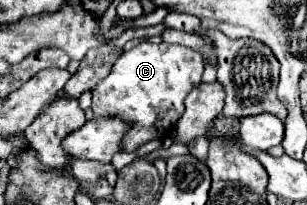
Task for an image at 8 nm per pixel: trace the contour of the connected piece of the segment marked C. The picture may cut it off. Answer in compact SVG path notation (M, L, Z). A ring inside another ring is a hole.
M166 42L138 44L116 60L112 72L92 92L94 118L112 114L132 122L134 126L124 136L124 150L136 152L136 148L148 140L170 136L172 124L184 110L184 98L200 82L202 70L202 56L196 50Z

